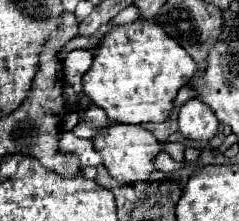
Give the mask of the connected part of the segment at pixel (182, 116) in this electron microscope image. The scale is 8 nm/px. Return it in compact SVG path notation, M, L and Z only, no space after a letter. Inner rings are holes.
M190 98L178 112L178 128L188 140L208 142L218 130L218 120L204 102Z

